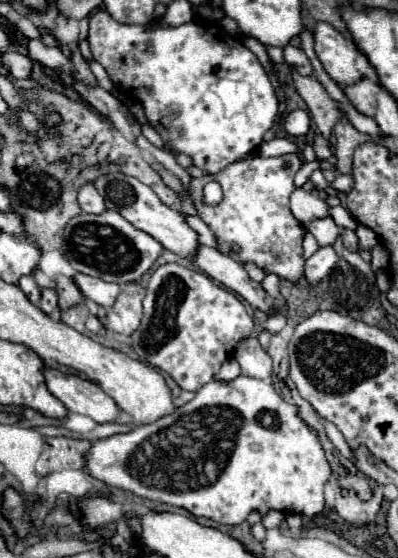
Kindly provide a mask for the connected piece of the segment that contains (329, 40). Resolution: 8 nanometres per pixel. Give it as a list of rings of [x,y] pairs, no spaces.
[[[326,22],[316,24],[314,50],[324,70],[338,86],[356,84],[358,80],[362,80],[362,74],[356,68],[356,58],[358,58],[356,44],[344,38],[330,24]]]

